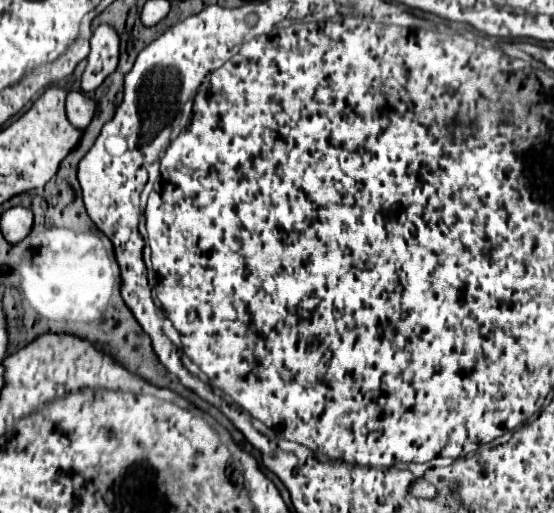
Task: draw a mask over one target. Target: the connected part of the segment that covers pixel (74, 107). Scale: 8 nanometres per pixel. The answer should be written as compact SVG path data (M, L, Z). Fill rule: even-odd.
M70 92L66 98L66 114L72 126L84 130L94 116L94 102L82 92Z

